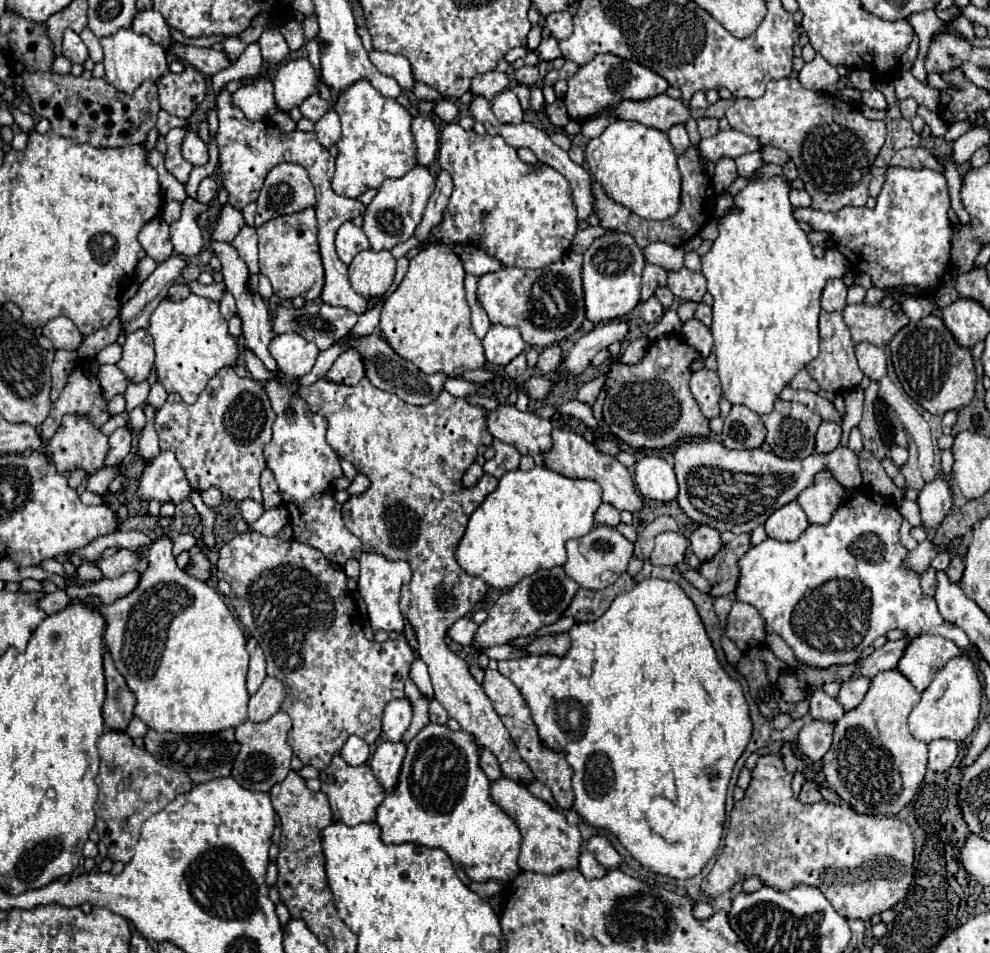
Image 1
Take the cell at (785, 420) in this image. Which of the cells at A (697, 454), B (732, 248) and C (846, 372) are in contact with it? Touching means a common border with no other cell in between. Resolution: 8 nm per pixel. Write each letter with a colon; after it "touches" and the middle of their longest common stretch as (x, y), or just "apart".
A: touches (791, 458)
B: touches (769, 411)
C: apart

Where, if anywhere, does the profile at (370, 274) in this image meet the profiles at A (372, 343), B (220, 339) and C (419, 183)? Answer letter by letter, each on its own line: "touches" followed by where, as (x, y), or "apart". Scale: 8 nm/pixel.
A: apart
B: apart
C: touches (380, 250)

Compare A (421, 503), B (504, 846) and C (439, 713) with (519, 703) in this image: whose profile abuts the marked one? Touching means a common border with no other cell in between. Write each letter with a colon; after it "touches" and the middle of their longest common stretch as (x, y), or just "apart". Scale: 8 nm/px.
A: touches (507, 730)
B: apart
C: apart

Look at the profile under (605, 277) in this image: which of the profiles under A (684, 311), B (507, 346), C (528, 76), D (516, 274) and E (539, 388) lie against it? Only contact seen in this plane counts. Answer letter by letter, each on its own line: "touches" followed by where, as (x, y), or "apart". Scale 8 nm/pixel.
A: apart
B: apart
C: apart
D: touches (582, 286)
E: apart

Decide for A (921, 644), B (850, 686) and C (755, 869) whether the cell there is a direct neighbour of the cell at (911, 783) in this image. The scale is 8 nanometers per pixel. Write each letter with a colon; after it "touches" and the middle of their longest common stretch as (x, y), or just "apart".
A: touches (909, 680)
B: touches (862, 698)
C: touches (867, 813)

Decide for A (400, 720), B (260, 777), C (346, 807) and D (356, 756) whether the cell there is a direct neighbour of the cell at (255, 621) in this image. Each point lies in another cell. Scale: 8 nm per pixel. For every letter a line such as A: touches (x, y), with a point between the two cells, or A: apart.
A: touches (383, 713)
B: touches (288, 731)
C: touches (329, 761)
D: touches (354, 735)

